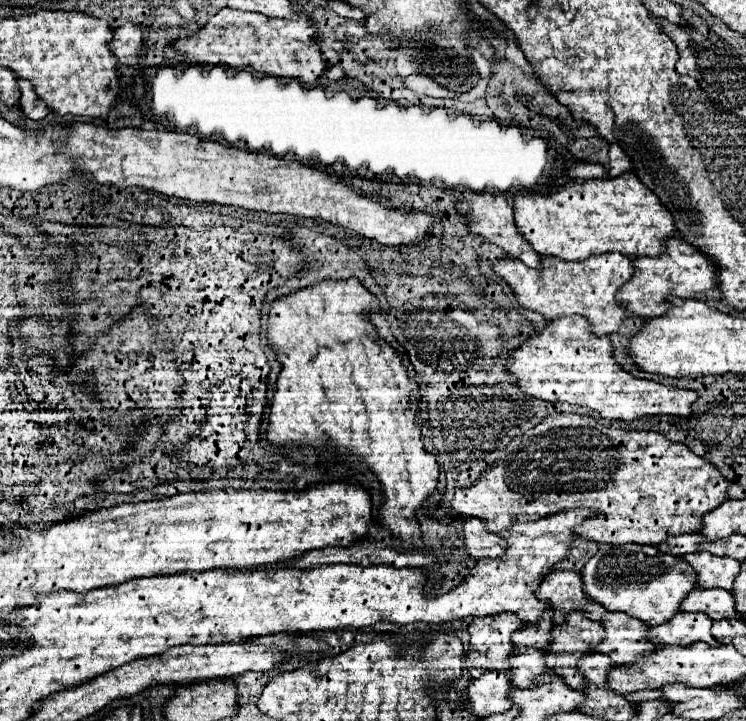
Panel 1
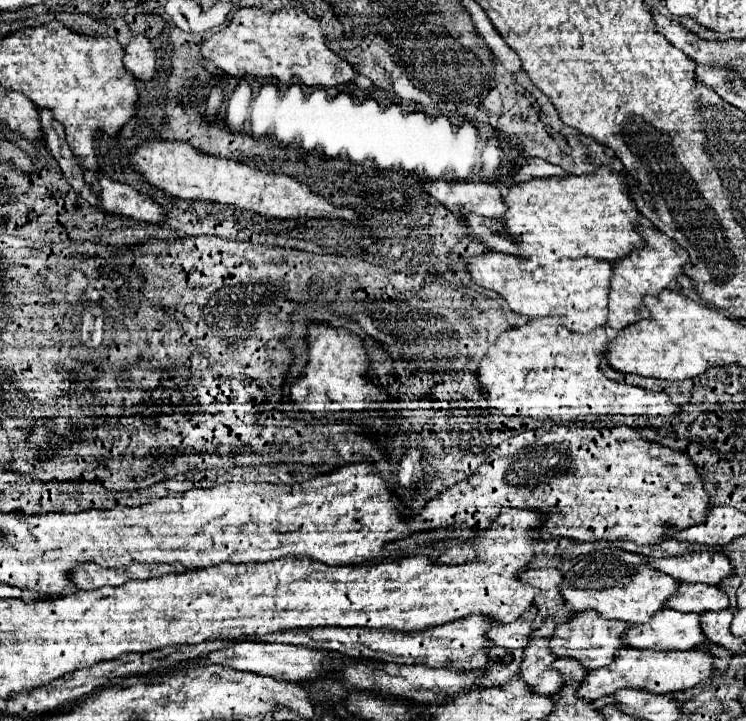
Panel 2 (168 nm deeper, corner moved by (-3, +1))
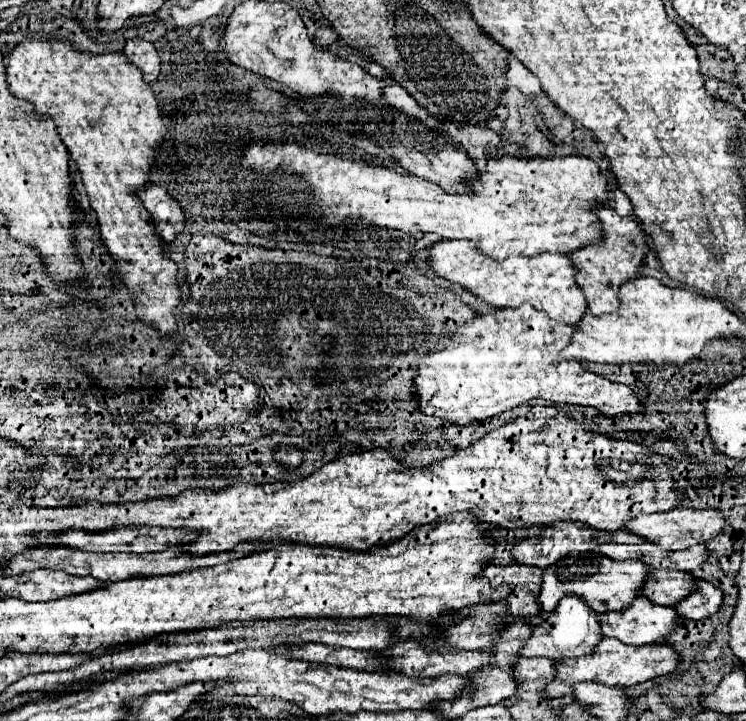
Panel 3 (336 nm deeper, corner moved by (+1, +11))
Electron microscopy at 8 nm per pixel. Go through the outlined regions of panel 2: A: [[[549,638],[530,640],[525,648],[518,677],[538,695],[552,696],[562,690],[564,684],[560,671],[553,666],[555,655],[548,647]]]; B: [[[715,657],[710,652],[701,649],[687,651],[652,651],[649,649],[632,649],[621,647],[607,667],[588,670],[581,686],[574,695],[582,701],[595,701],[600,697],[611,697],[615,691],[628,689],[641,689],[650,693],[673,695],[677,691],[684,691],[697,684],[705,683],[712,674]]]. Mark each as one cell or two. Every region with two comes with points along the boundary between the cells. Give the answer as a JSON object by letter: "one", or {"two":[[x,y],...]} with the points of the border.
{"A":"one","B":"one"}

